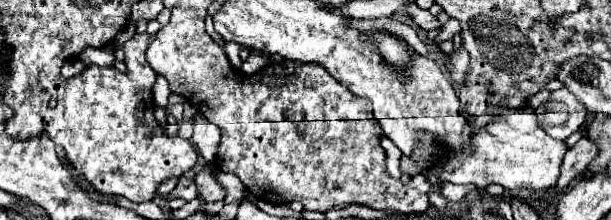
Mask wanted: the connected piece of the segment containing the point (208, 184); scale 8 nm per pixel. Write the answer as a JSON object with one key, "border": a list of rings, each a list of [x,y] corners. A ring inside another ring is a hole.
{"border":[[[206,165],[198,175],[196,175],[196,185],[198,185],[198,195],[204,197],[206,203],[220,201],[226,197],[226,189],[216,183],[216,179],[210,173],[210,165]]]}

